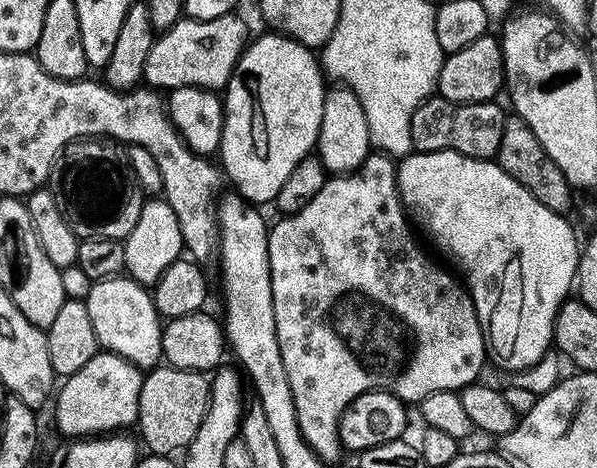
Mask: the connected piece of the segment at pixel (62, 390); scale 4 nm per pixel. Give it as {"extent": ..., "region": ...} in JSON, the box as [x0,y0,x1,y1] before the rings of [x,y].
{"extent":[55,351,144,439],"region":[[[107,351],[100,352],[78,375],[67,378],[55,394],[56,425],[61,435],[68,437],[64,439],[95,439],[133,428],[139,419],[144,378],[134,363]]]}

